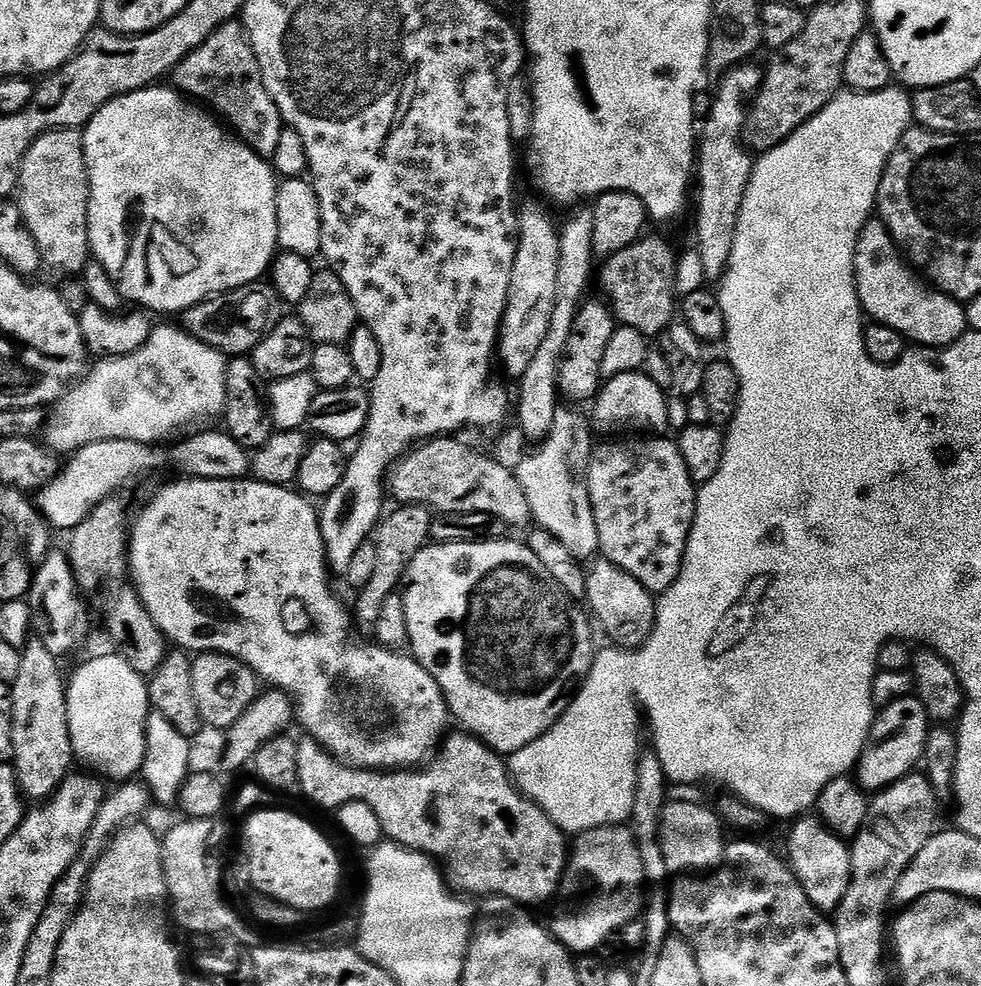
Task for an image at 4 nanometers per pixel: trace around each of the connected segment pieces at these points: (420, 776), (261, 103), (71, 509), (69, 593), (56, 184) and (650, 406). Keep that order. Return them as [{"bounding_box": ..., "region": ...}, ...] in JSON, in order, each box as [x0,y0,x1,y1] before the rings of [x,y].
[{"bounding_box":[298,730,570,906],"region":[[[452,730],[445,735],[438,751],[423,766],[415,770],[365,770],[362,768],[352,768],[349,764],[344,764],[336,759],[332,753],[326,751],[320,744],[311,738],[301,739],[298,744],[298,788],[304,791],[314,803],[320,808],[335,810],[344,804],[349,804],[357,800],[363,804],[369,804],[378,814],[378,822],[382,826],[384,836],[389,841],[395,842],[402,848],[411,848],[414,852],[422,852],[426,856],[441,858],[445,856],[444,864],[442,860],[442,872],[446,877],[449,889],[460,894],[472,896],[488,896],[487,898],[503,898],[517,906],[529,906],[528,904],[544,904],[547,900],[556,900],[560,891],[560,882],[564,878],[564,872],[568,869],[568,857],[570,855],[570,844],[566,839],[566,833],[554,823],[542,809],[524,795],[516,786],[512,773],[508,770],[505,757],[493,748],[463,730]]]},{"bounding_box":[170,22,286,157],"region":[[[229,22],[214,30],[202,46],[178,62],[176,69],[170,73],[170,84],[177,92],[211,109],[259,156],[272,157],[286,125],[274,98],[270,98],[262,82],[260,67],[254,58],[248,35],[244,33],[243,23]]]},{"bounding_box":[34,430,250,529],"region":[[[224,430],[200,432],[169,448],[159,443],[133,440],[90,442],[67,457],[66,463],[47,486],[35,493],[34,503],[53,529],[77,528],[107,496],[119,493],[120,487],[135,476],[173,468],[176,474],[194,480],[243,480],[250,472],[250,452]]]},{"bounding_box":[30,551,88,658],"region":[[[49,551],[43,562],[35,569],[32,577],[32,587],[30,589],[30,607],[32,610],[32,626],[35,635],[58,658],[64,658],[67,652],[72,652],[84,640],[84,635],[88,632],[88,612],[84,609],[84,604],[80,601],[80,592],[76,589],[78,585],[77,573],[72,570],[72,563],[68,561],[67,555],[63,551]]]},{"bounding_box":[14,128,90,276],"region":[[[55,128],[38,137],[24,155],[20,164],[20,177],[16,179],[14,193],[22,218],[40,251],[45,269],[65,272],[72,276],[83,273],[90,263],[90,234],[88,233],[88,167],[84,161],[84,137],[75,128]]]},{"bounding_box":[590,371,672,438],"region":[[[643,371],[631,372],[609,377],[593,401],[590,426],[597,435],[604,438],[616,438],[633,434],[662,434],[671,425],[672,412],[668,408],[667,393],[662,391]]]}]

